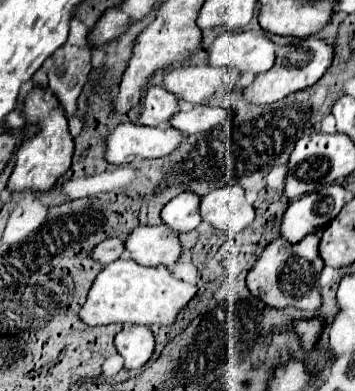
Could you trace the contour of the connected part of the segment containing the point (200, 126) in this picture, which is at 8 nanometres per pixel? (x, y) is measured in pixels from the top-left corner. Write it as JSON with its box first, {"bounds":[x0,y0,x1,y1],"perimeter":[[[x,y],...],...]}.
{"bounds":[170,106,234,134],"perimeter":[[[192,106],[188,110],[180,110],[176,116],[170,118],[170,124],[184,134],[196,134],[206,132],[208,128],[214,128],[216,124],[224,122],[226,118],[234,116],[232,110],[226,108],[212,108],[212,106]]]}

